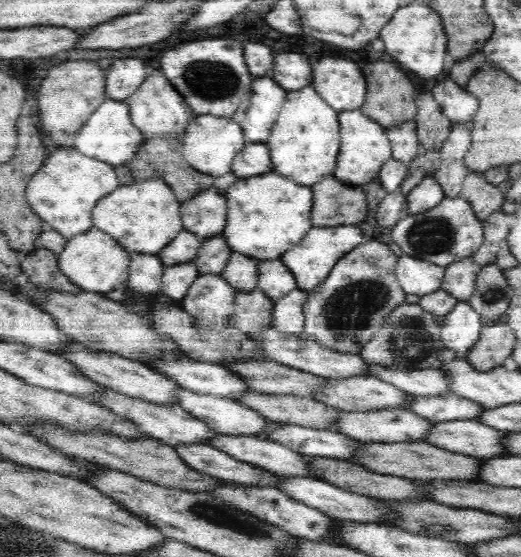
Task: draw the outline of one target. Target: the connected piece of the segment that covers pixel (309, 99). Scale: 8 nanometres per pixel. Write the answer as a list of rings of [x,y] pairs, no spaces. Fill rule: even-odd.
[[[312,85],[296,91],[289,90],[266,142],[273,171],[292,178],[300,185],[314,185],[332,176],[341,144],[338,111],[332,109]]]

